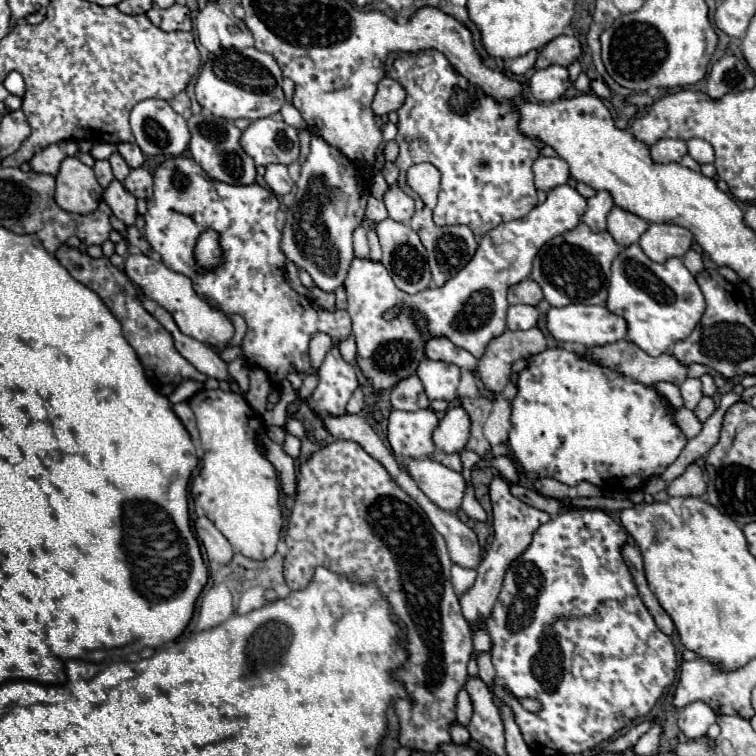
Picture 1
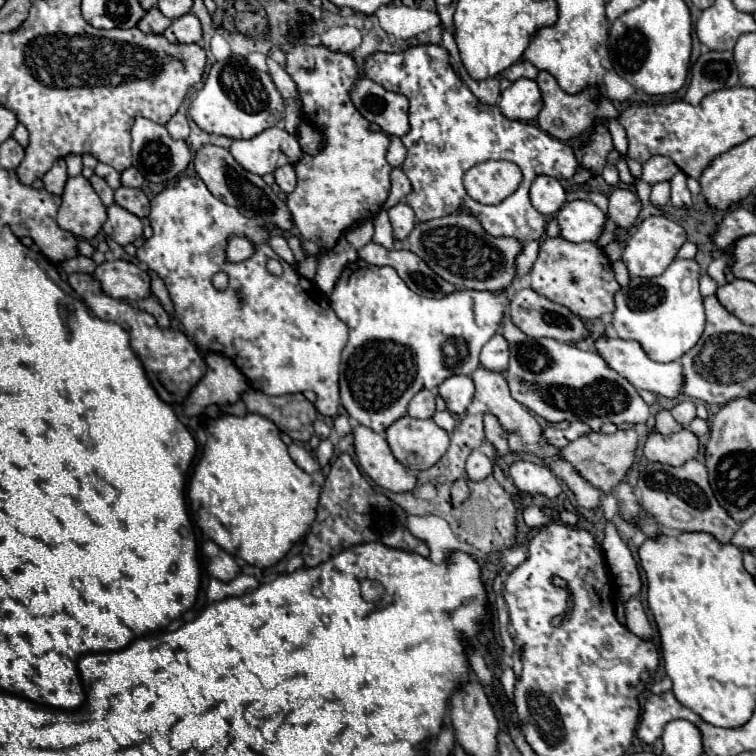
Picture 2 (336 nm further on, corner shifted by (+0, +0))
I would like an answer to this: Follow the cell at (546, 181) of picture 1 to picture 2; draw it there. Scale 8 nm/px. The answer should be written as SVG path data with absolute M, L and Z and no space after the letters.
M540 175L530 187L530 199L538 213L552 217L566 203L566 189L558 179L548 179Z

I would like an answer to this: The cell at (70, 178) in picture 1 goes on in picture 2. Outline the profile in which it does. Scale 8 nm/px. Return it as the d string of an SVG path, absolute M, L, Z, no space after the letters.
M82 175L68 179L62 195L62 205L56 215L60 229L70 231L74 237L92 239L106 219L106 207L92 191L92 185Z

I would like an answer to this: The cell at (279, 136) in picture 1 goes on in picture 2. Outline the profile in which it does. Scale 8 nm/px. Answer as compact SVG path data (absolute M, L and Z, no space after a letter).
M270 127L268 131L262 131L256 139L248 139L248 141L232 141L230 145L230 155L250 173L256 173L260 177L264 177L266 173L274 173L278 167L282 167L284 163L298 163L302 149L298 145L298 139L290 133L286 133L280 127Z

